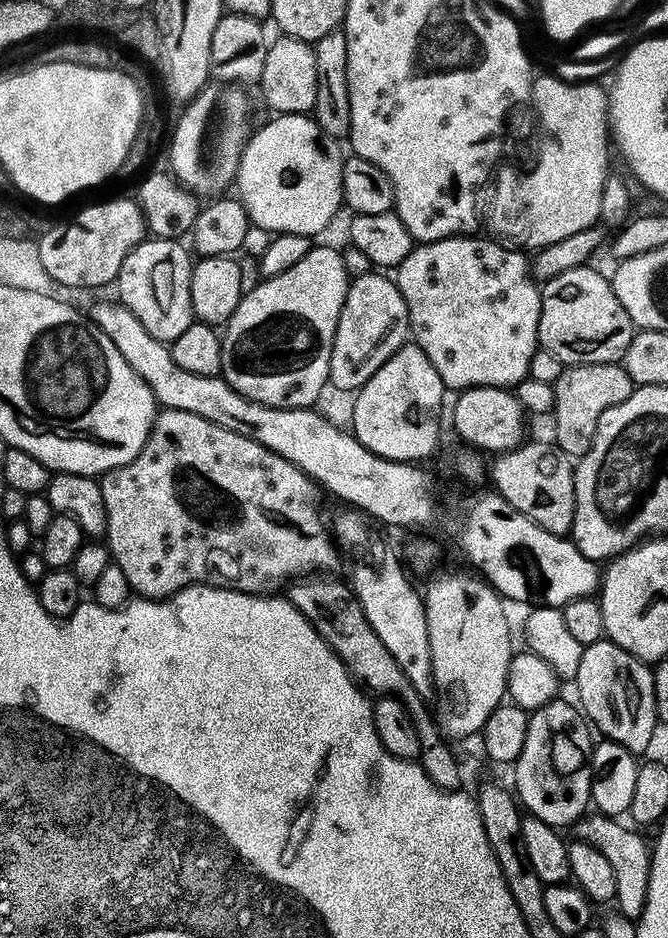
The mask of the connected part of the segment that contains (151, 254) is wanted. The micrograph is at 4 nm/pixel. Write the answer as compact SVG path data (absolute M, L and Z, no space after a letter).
M145 238L138 247L130 250L130 254L126 254L126 262L122 262L120 275L114 281L114 288L120 291L119 303L125 304L134 318L154 334L154 338L165 342L178 338L178 334L194 322L190 302L194 260L189 249L185 248L176 238Z

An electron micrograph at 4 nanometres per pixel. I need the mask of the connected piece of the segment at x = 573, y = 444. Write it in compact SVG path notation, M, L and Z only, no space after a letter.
M623 363L615 364L569 364L552 385L554 402L551 414L554 418L557 448L561 448L567 456L579 458L590 450L594 434L598 430L598 418L610 410L610 406L618 406L630 398L634 383Z

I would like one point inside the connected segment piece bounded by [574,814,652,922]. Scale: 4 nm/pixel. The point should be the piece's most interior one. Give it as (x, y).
(630, 855)

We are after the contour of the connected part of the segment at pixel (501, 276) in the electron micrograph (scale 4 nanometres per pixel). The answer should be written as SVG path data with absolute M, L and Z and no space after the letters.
M469 234L467 236L447 236L444 240L430 240L420 242L413 247L410 254L395 269L394 281L402 298L405 300L408 311L408 327L411 339L425 352L434 369L438 372L445 389L463 390L472 387L498 387L515 389L517 384L529 379L528 371L534 354L538 351L538 318L540 317L540 288L537 281L532 279L530 260L523 251L512 246L492 240L479 240L479 235Z

